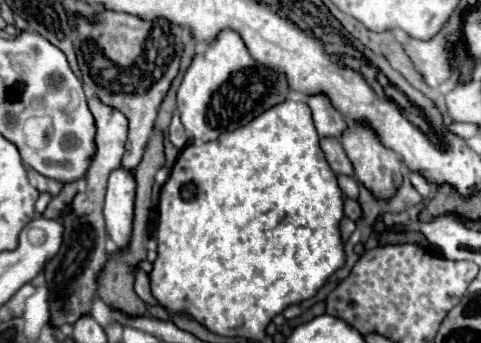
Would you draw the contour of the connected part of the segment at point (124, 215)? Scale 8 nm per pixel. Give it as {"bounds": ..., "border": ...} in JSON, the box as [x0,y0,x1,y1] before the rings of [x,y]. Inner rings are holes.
{"bounds":[104,168,136,248],"border":[[[116,168],[108,178],[104,218],[106,230],[118,248],[126,248],[132,234],[132,212],[134,212],[136,178],[132,170]]]}

